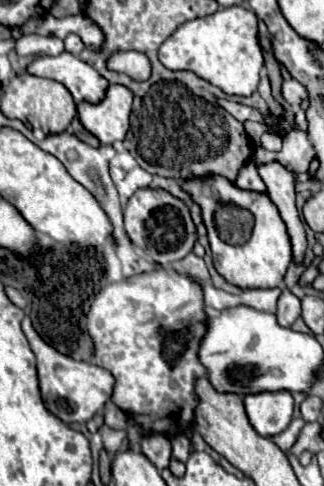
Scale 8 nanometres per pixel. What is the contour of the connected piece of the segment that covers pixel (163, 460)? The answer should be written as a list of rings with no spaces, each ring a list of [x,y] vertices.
[[[145,434],[141,440],[141,454],[157,468],[163,470],[169,466],[171,442],[161,434]]]

